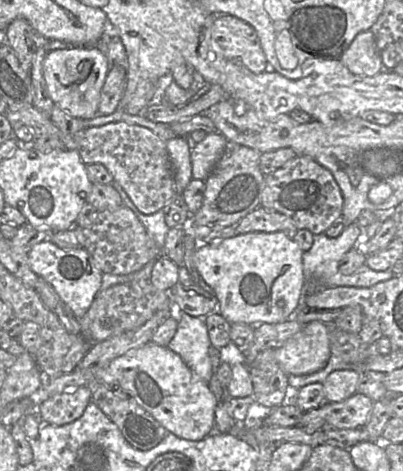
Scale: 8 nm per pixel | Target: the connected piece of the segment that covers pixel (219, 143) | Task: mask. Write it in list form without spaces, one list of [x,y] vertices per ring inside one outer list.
[[[214,131],[194,145],[190,154],[193,179],[206,180],[221,158],[226,144],[227,139]]]

